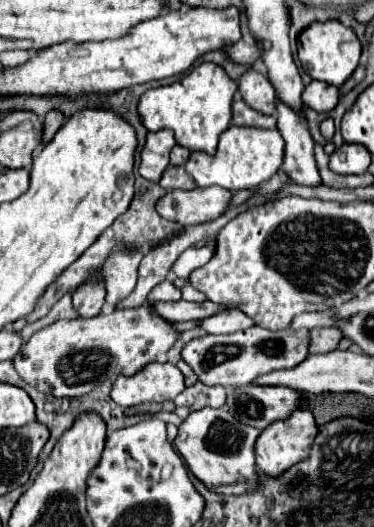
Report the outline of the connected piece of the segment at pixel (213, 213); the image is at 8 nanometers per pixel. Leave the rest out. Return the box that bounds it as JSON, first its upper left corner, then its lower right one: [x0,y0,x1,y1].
[156,187,232,225]

